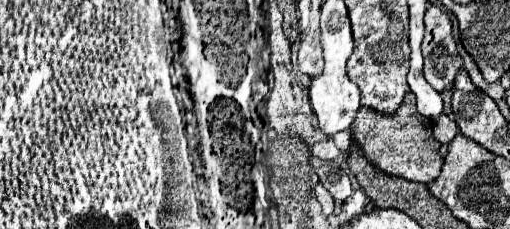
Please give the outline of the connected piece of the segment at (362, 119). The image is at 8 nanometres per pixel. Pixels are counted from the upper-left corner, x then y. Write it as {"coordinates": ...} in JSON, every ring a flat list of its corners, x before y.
{"coordinates":[[413,92,405,94,405,100,395,114,383,114,373,108,361,108,355,122,351,124,353,140,361,144,363,152,373,164,377,164,387,174,401,176,413,182,423,182,423,184,433,182,439,176,443,164,443,158,439,156,441,144,435,142,431,128,433,122,417,114]]}

